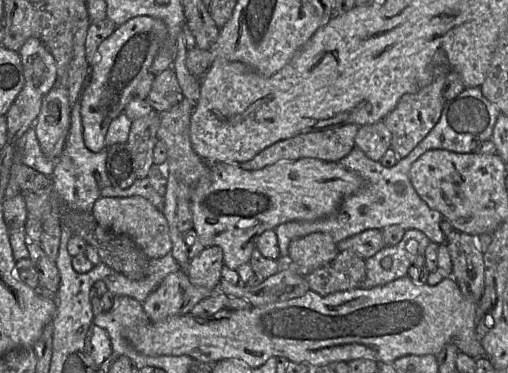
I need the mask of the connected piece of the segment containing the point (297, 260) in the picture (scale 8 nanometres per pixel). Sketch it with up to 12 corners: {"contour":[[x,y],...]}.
{"contour":[[329,234],[291,241],[288,261],[306,276],[338,253]]}

